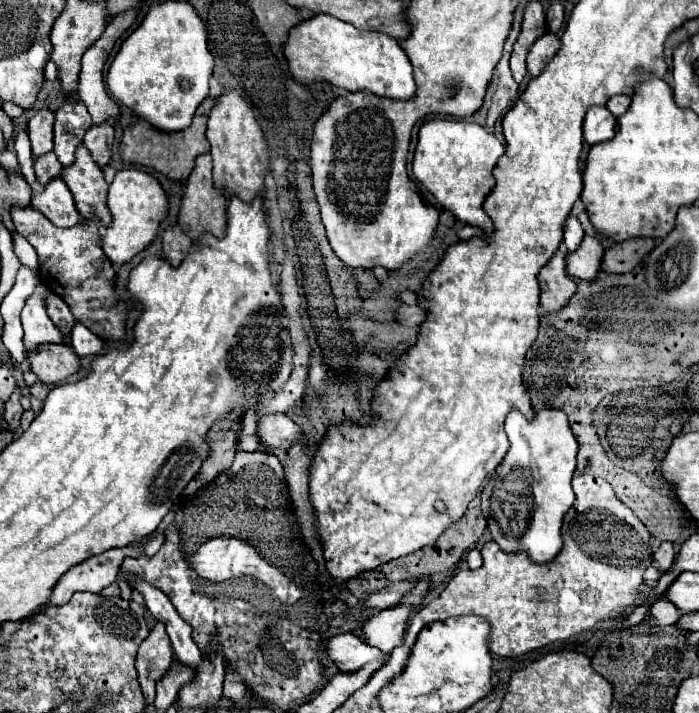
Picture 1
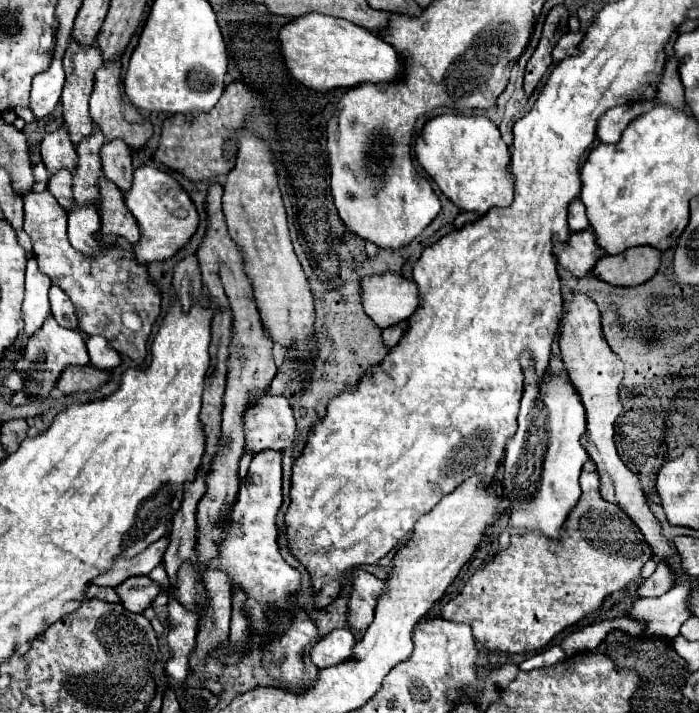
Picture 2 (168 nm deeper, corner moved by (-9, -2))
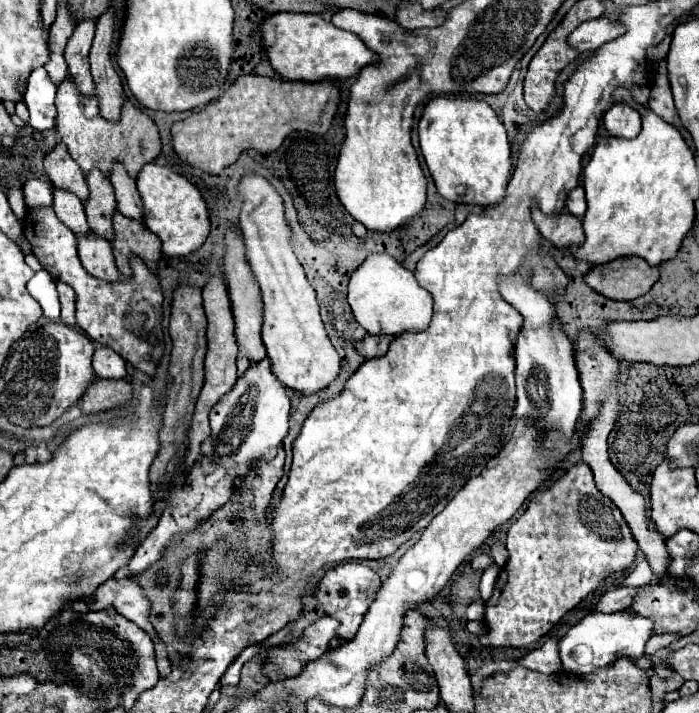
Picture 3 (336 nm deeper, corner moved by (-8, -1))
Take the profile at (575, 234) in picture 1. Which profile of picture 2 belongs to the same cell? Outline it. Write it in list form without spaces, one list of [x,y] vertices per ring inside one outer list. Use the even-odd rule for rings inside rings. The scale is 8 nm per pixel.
[[[575,199],[569,205],[569,229],[577,233],[577,231],[583,231],[587,227],[589,227],[589,221],[585,215],[585,205],[581,203],[581,199]]]

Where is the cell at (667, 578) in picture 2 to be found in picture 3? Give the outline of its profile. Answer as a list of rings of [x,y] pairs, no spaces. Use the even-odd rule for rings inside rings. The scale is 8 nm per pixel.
[[[616,588],[616,590],[610,590],[606,592],[600,602],[596,604],[594,610],[598,612],[616,612],[616,610],[624,610],[624,608],[630,608],[634,596],[640,592],[642,588]]]

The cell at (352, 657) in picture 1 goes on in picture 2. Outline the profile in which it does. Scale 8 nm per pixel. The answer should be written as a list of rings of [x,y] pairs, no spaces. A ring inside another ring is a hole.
[[[333,629],[325,637],[321,637],[313,649],[311,649],[311,661],[315,667],[323,669],[329,665],[335,665],[339,661],[345,661],[345,655],[351,655],[351,649],[355,645],[353,633],[349,629]]]

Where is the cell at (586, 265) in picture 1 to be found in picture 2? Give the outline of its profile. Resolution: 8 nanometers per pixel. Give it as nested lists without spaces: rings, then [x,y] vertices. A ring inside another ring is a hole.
[[[591,229],[571,233],[565,243],[553,241],[553,253],[557,257],[557,263],[571,271],[575,277],[583,277],[593,269],[597,261],[595,251],[599,251],[599,247]]]

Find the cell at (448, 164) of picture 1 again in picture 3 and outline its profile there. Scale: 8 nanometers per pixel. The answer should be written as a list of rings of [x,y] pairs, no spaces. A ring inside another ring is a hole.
[[[434,98],[418,122],[420,150],[438,192],[456,204],[496,206],[510,182],[510,142],[496,112],[482,100]]]

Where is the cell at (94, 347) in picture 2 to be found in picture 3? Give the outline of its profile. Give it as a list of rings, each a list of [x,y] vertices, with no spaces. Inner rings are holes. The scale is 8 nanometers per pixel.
[[[100,346],[94,352],[92,366],[96,376],[100,378],[124,378],[126,376],[126,362],[120,354],[116,354],[112,348]]]

